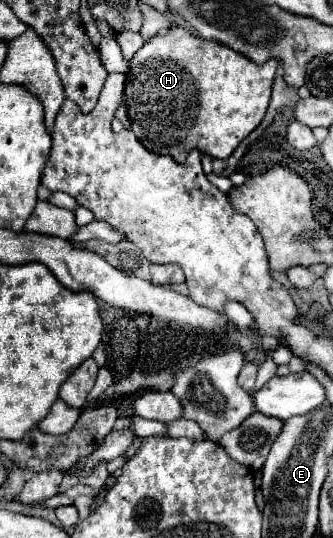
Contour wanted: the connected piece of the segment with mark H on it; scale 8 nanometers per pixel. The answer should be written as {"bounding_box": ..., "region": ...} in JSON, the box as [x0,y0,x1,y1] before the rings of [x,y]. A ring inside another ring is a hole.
{"bounding_box":[124,26,278,164],"region":[[[178,26],[168,28],[156,38],[150,38],[130,60],[124,96],[132,132],[146,150],[154,154],[168,154],[178,164],[182,164],[188,152],[194,148],[210,158],[226,160],[234,148],[262,122],[268,110],[276,68],[278,60],[274,58],[264,64],[254,64],[220,42],[192,36],[188,30]]]}

